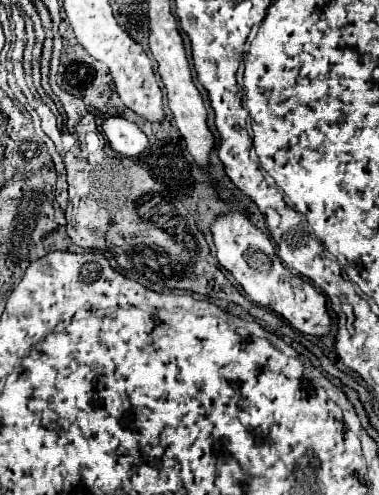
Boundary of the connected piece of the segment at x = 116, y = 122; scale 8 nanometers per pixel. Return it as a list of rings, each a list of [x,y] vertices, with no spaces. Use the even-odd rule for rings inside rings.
[[[111,115],[103,119],[101,125],[111,149],[123,157],[137,157],[147,147],[147,135],[131,121],[121,115]]]

